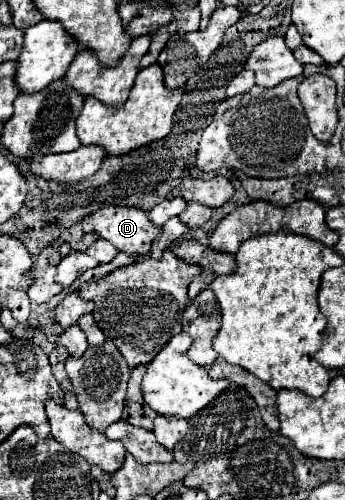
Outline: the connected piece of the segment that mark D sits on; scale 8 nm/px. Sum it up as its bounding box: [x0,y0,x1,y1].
[81,206,161,258]

